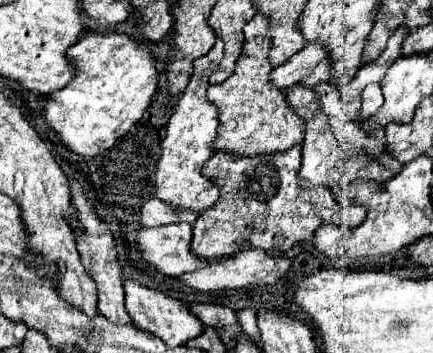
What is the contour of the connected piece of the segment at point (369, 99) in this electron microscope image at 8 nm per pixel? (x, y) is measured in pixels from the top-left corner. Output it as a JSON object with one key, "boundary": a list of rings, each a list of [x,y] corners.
{"boundary":[[[369,84],[363,90],[363,104],[361,104],[361,108],[365,112],[377,112],[381,106],[383,106],[383,94],[381,94],[379,84]]]}

